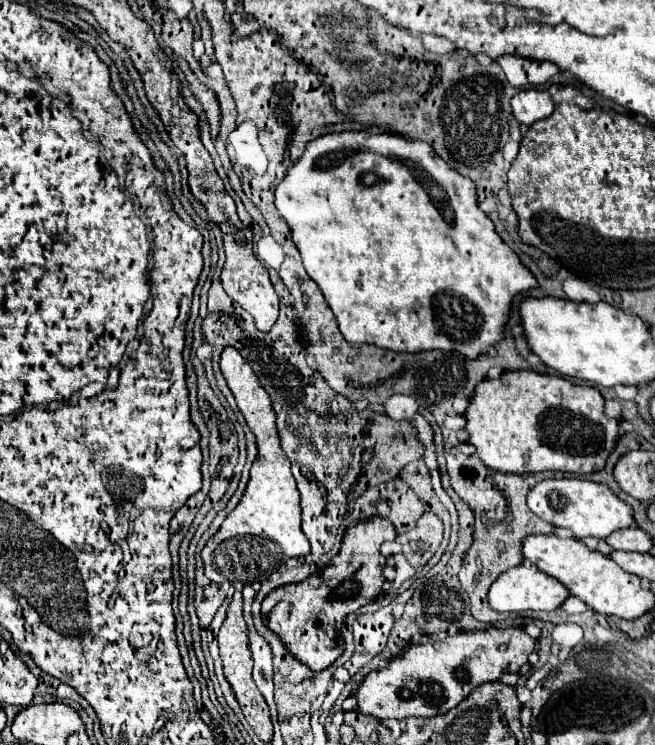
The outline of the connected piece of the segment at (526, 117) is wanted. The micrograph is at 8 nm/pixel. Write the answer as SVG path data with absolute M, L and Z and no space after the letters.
M522 90L512 98L512 112L520 124L530 126L554 112L554 102L546 90Z

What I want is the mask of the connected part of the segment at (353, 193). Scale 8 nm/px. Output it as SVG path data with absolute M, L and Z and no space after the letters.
M368 128L368 130L360 130L360 132L338 132L338 134L334 132L334 134L320 136L312 142L308 142L302 158L288 170L286 178L278 184L276 208L278 208L280 216L292 228L294 244L298 246L300 254L302 254L306 272L320 286L322 294L326 296L326 300L338 320L340 332L344 334L344 338L348 342L374 344L378 348L386 348L392 352L410 352L410 354L422 352L422 350L456 350L474 360L480 354L484 354L484 348L490 348L490 346L498 344L500 340L504 340L504 328L510 318L510 306L512 306L514 296L520 292L526 292L530 288L538 288L534 274L520 262L516 252L496 234L492 220L478 208L476 184L470 178L456 174L434 152L434 148L422 140L408 140L404 136L394 136L394 134L382 132L378 128Z

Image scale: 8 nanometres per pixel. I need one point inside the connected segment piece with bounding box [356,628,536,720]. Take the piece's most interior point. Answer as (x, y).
(431, 678)

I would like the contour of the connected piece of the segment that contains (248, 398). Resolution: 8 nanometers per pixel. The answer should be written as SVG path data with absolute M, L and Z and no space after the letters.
M224 348L220 368L238 402L240 412L256 434L258 456L252 464L244 496L240 498L238 506L228 514L222 528L208 540L206 548L202 550L204 574L218 584L254 584L264 582L272 572L276 572L276 566L268 566L266 562L262 562L264 550L270 550L266 552L268 558L276 558L276 562L286 562L288 558L306 556L310 552L310 542L302 532L300 494L296 488L296 480L290 472L290 460L280 446L280 436L276 430L276 412L272 412L268 392L260 386L256 374L252 372L252 366L240 356L236 348Z

